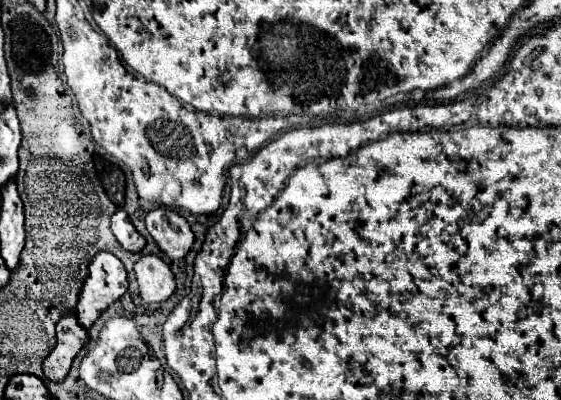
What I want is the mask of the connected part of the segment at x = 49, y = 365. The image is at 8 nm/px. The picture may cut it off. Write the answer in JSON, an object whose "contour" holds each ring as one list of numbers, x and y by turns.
{"contour":[[65,314,57,322,57,346,43,360,45,378,51,382,61,382,71,368,73,358,89,340,87,330,81,328,75,314]]}

